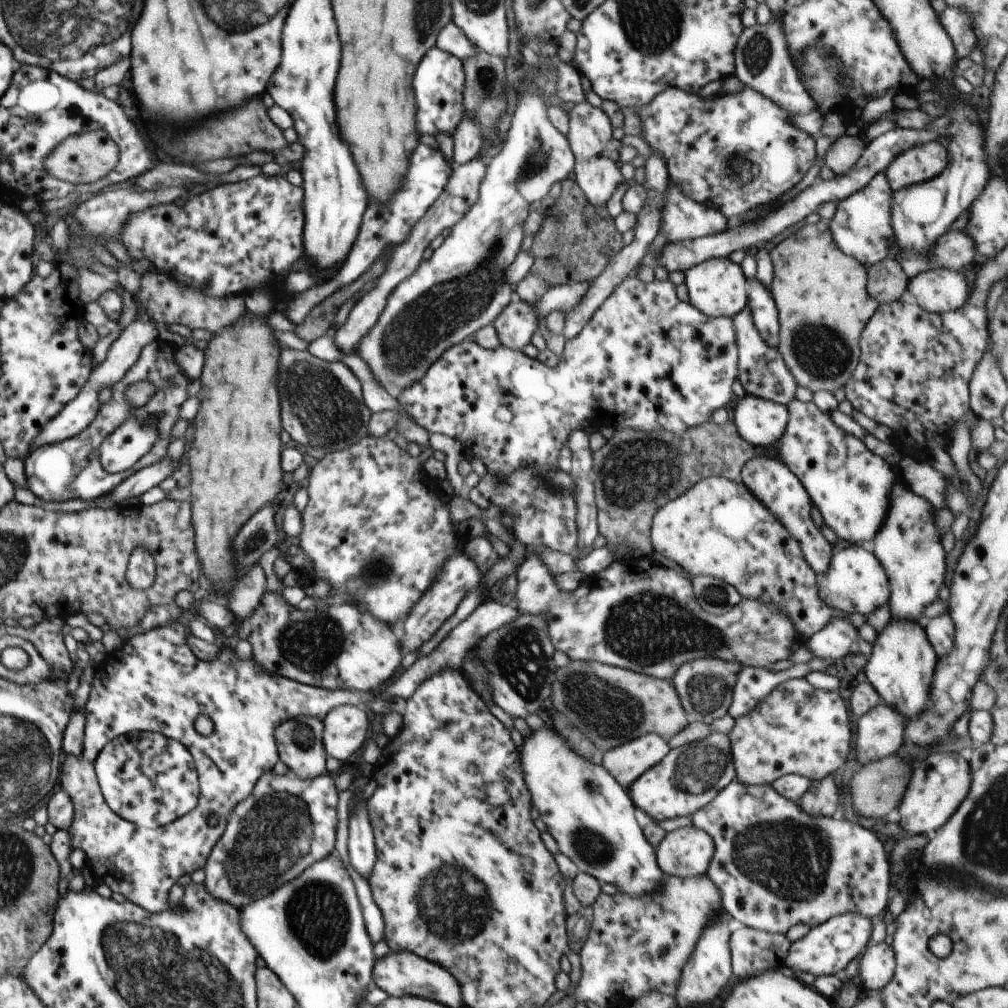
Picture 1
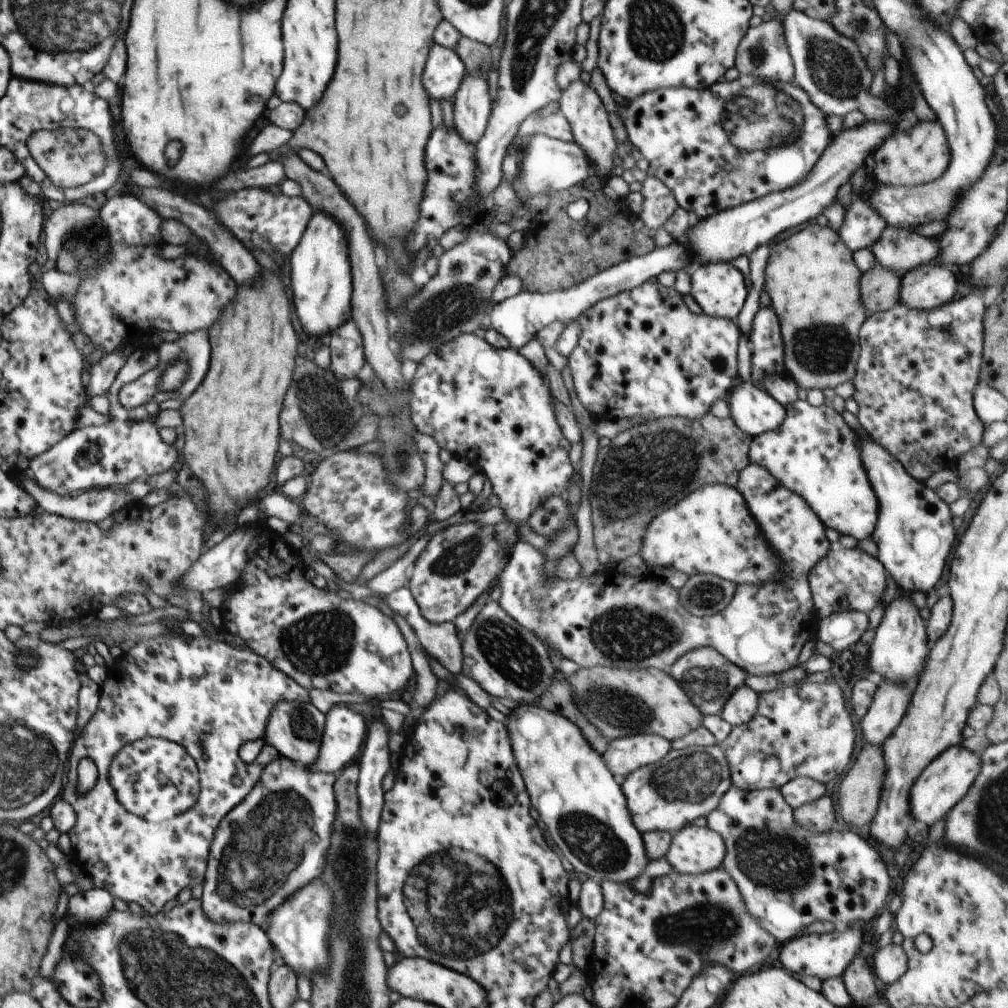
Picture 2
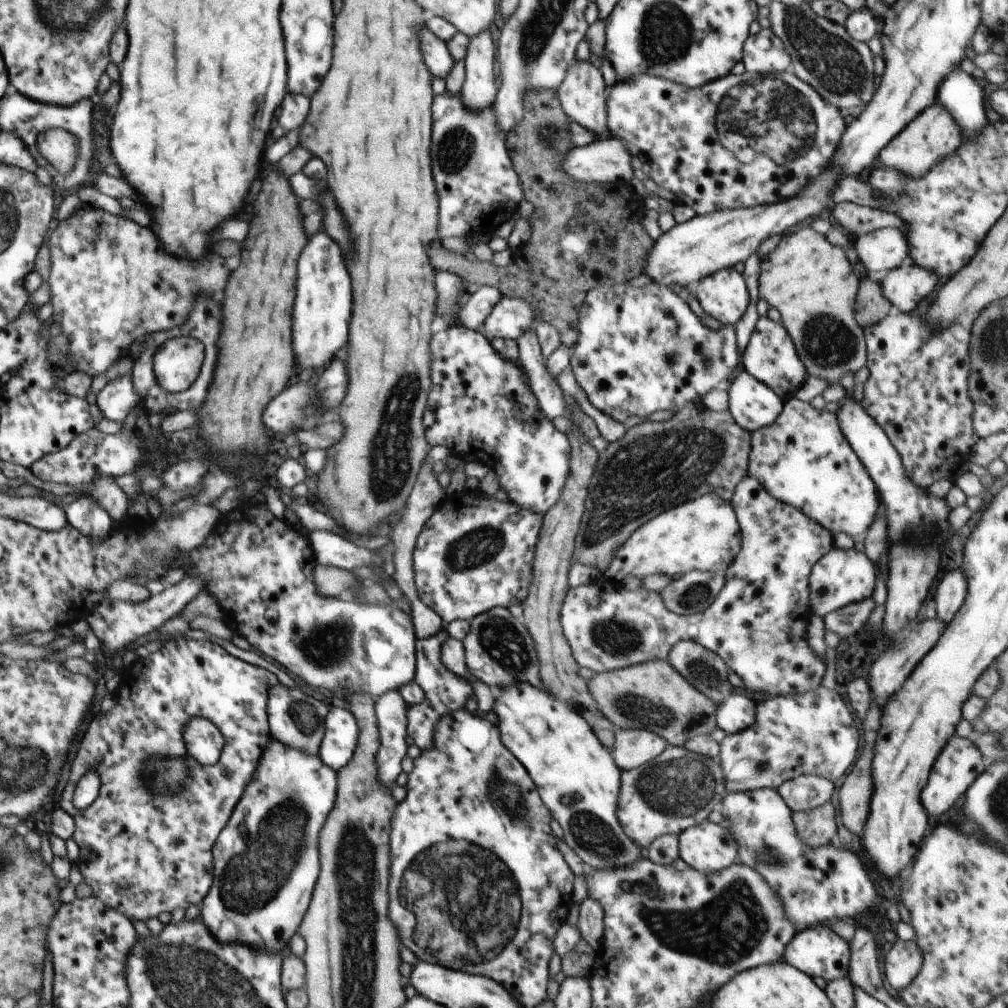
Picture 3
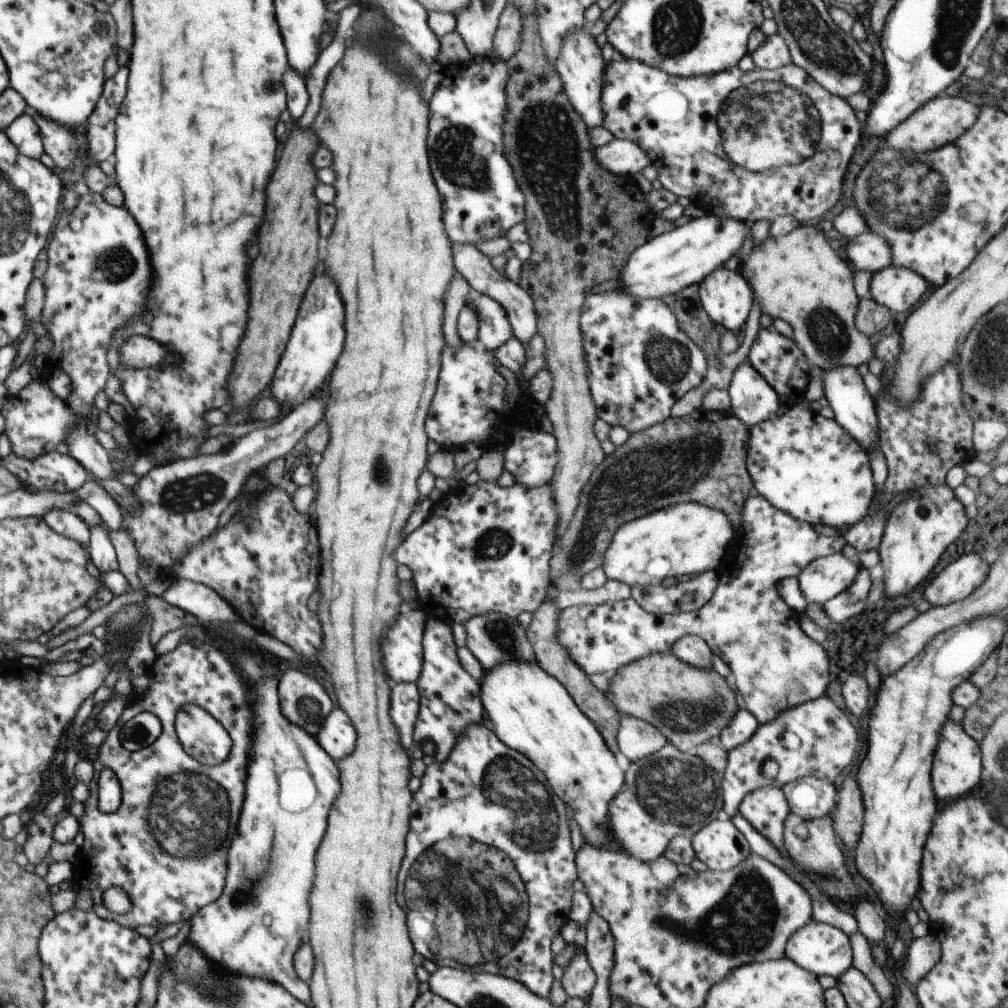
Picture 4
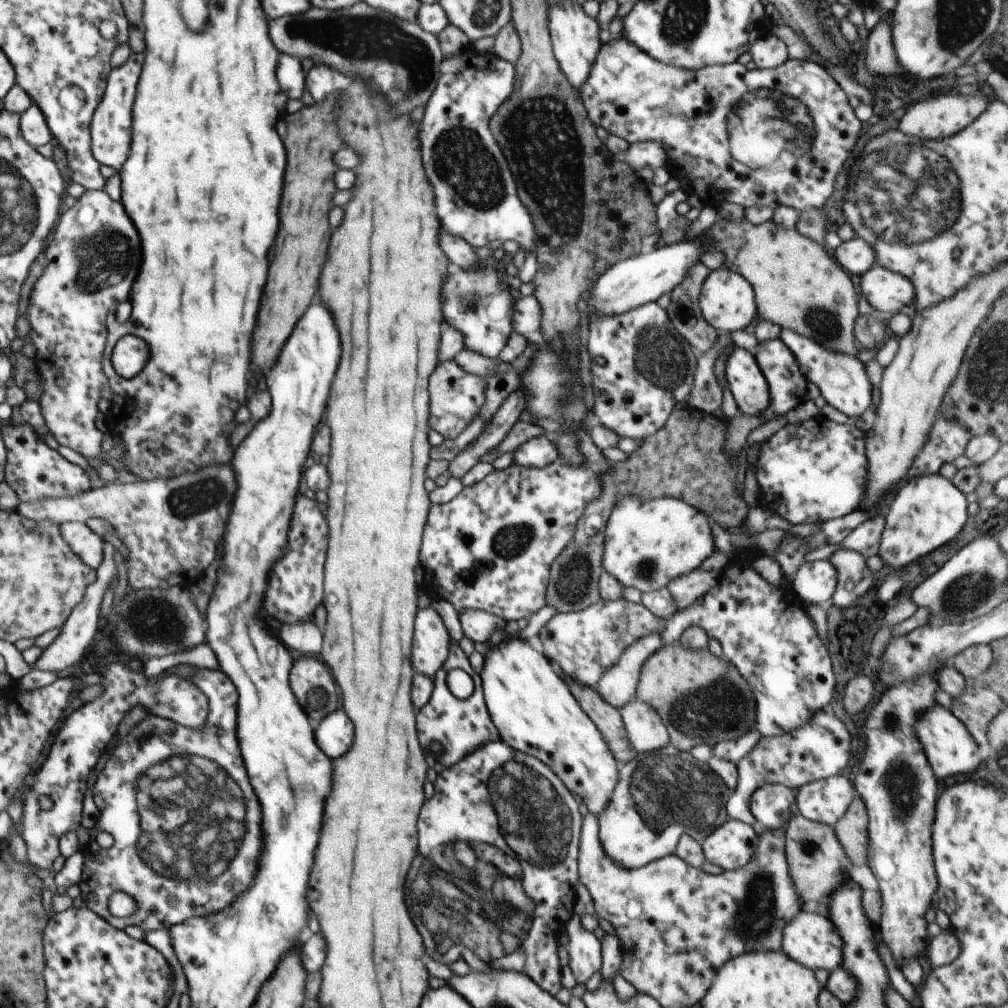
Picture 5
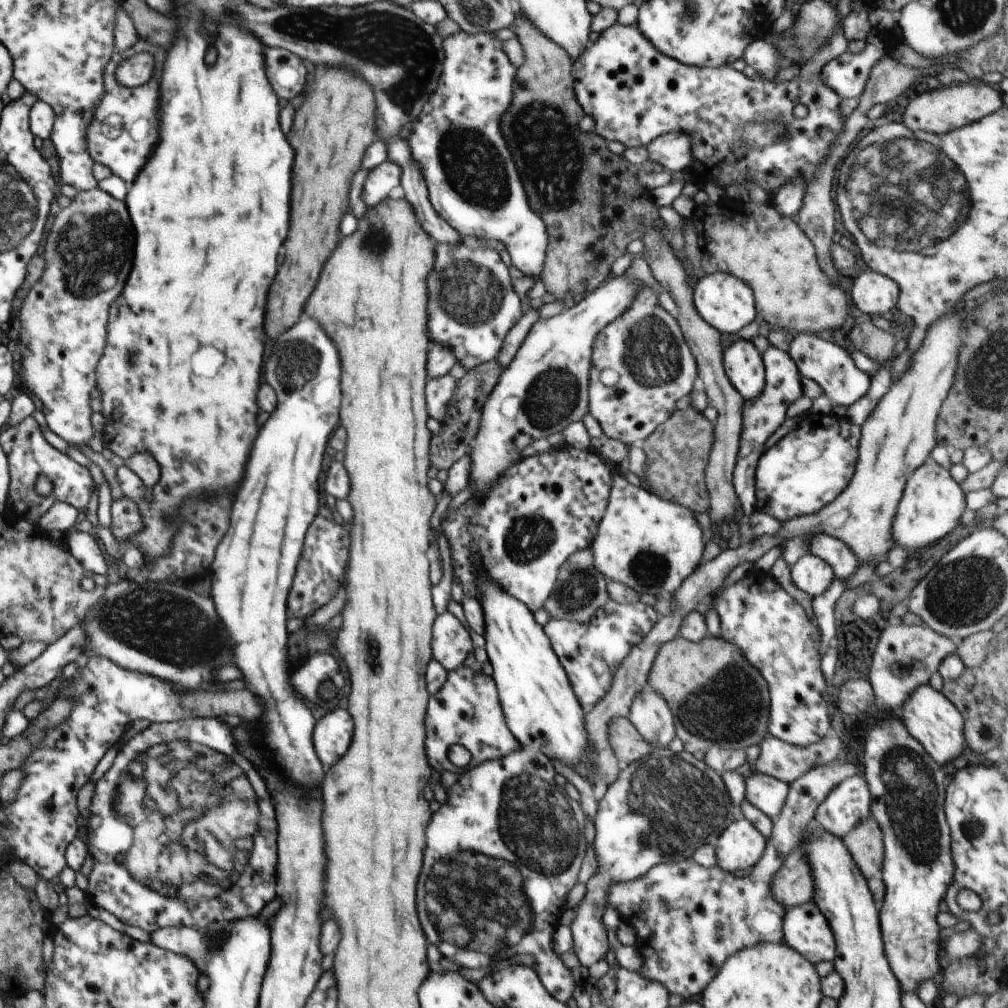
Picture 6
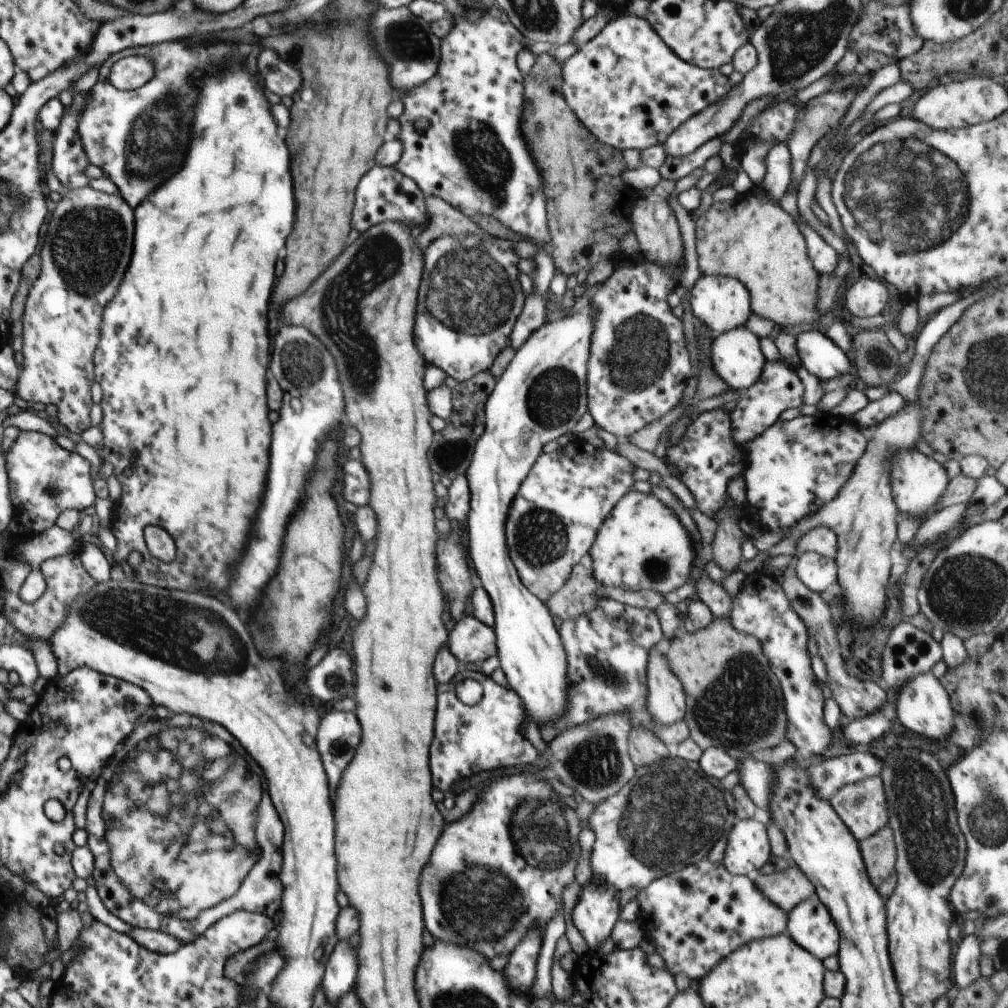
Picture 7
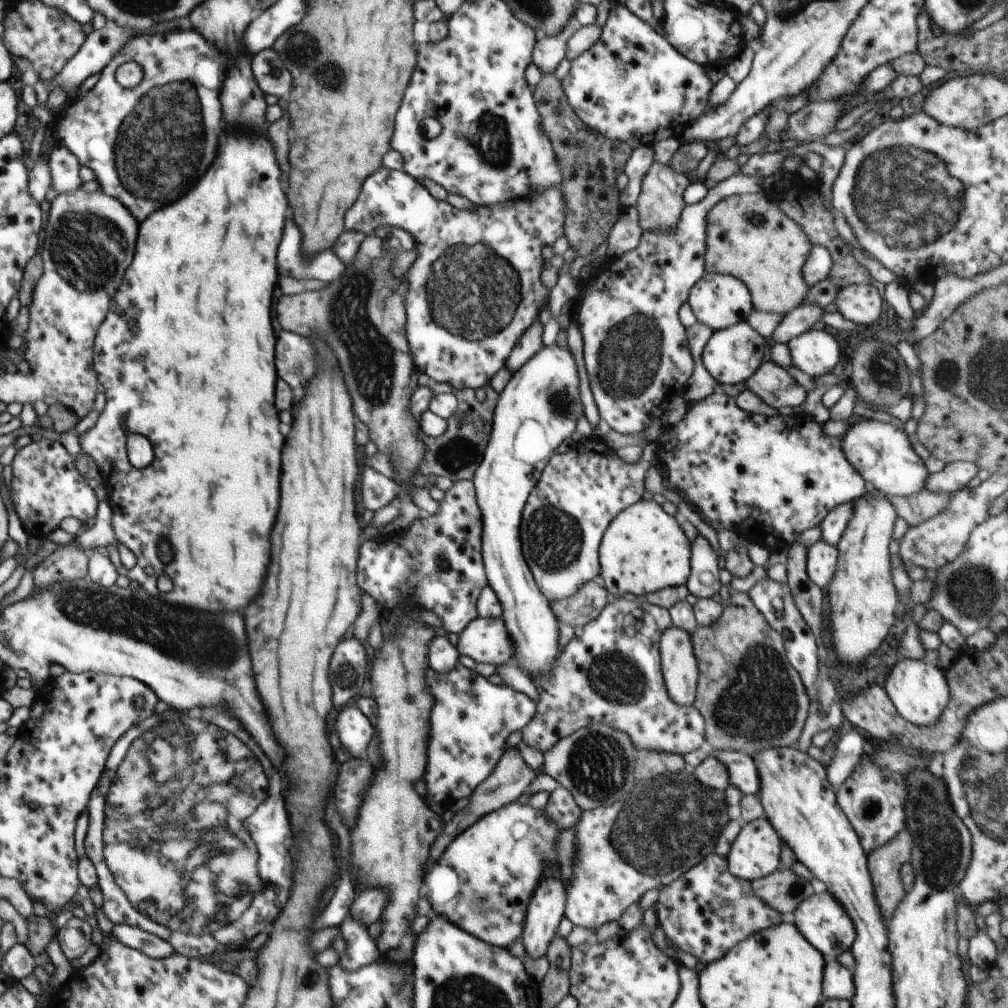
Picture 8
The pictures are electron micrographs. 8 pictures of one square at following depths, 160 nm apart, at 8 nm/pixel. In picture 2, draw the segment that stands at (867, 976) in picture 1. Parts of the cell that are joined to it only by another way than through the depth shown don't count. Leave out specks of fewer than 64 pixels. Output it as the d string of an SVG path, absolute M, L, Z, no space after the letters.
M890 943L872 951L872 957L872 970L886 985L895 983L908 970L908 955L902 945Z

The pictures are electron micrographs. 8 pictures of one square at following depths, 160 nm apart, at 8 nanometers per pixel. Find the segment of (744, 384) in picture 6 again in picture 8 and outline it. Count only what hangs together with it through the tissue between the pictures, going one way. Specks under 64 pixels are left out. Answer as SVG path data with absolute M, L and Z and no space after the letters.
M748 321L713 331L703 349L703 365L721 386L723 384L740 384L740 382L747 381L761 365L760 362L766 352L766 341L767 339L756 332L748 324Z

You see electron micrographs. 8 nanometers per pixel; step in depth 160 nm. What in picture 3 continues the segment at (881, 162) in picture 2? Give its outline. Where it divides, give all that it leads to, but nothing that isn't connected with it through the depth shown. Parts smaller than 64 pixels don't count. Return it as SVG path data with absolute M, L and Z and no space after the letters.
M938 102L926 107L911 124L900 131L880 152L878 163L895 168L907 177L919 179L930 168L955 152L963 143L963 130L954 117Z

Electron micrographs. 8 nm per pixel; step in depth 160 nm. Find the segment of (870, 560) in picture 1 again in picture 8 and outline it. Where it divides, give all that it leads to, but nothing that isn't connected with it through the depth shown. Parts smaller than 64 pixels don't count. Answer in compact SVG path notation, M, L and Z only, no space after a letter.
M819 541L809 546L807 552L807 573L818 586L826 590L834 576L838 562L837 545Z

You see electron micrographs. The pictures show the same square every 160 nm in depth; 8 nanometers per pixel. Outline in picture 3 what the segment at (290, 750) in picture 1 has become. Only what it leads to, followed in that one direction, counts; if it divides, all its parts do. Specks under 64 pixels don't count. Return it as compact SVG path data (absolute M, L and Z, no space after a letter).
M278 683L269 690L268 720L270 736L283 745L307 752L319 754L319 746L324 736L325 718L329 707L322 701L305 694L298 687L291 688Z

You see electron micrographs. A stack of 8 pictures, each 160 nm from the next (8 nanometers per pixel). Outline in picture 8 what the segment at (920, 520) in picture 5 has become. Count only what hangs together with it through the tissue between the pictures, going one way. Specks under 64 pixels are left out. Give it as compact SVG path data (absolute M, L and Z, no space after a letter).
M860 419L850 425L839 439L848 462L878 493L908 496L924 489L930 472L916 455L906 431L895 422Z

